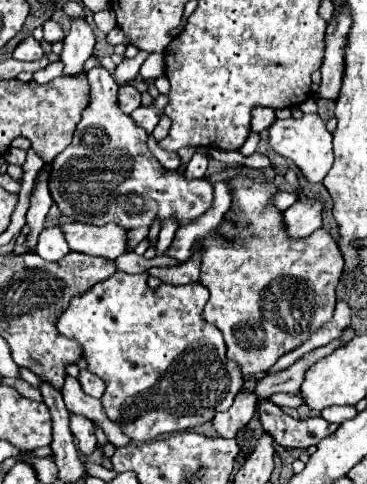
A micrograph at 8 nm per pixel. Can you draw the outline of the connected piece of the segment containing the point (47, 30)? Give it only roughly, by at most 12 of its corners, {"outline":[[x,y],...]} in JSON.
{"outline":[[54,20],[44,24],[44,40],[54,44],[64,38],[62,26]]}

